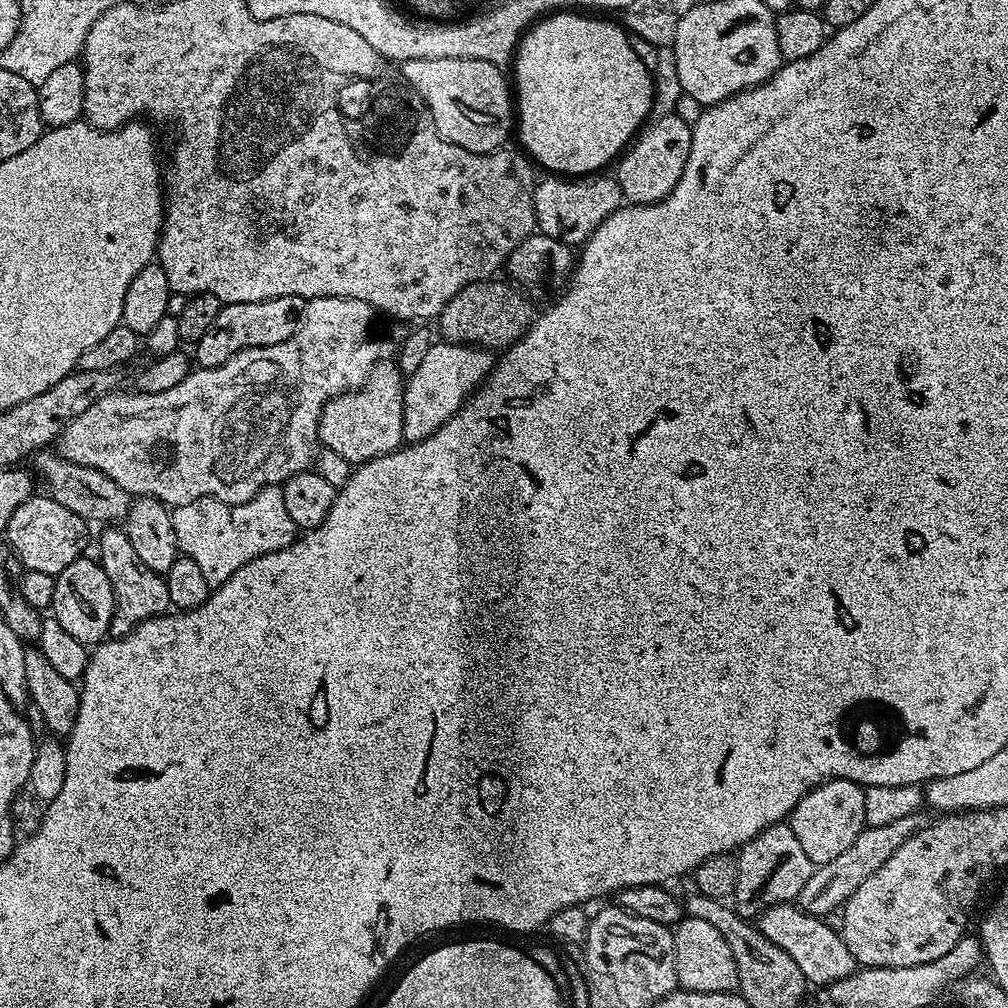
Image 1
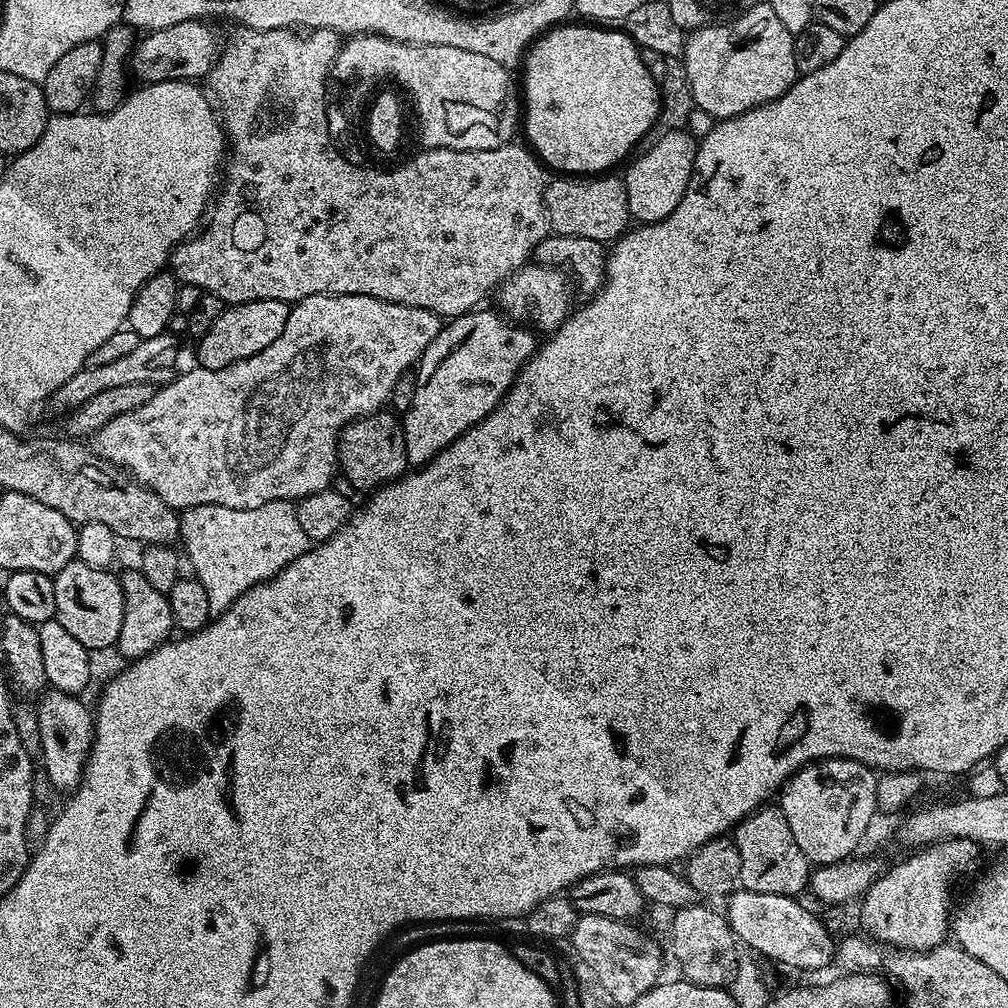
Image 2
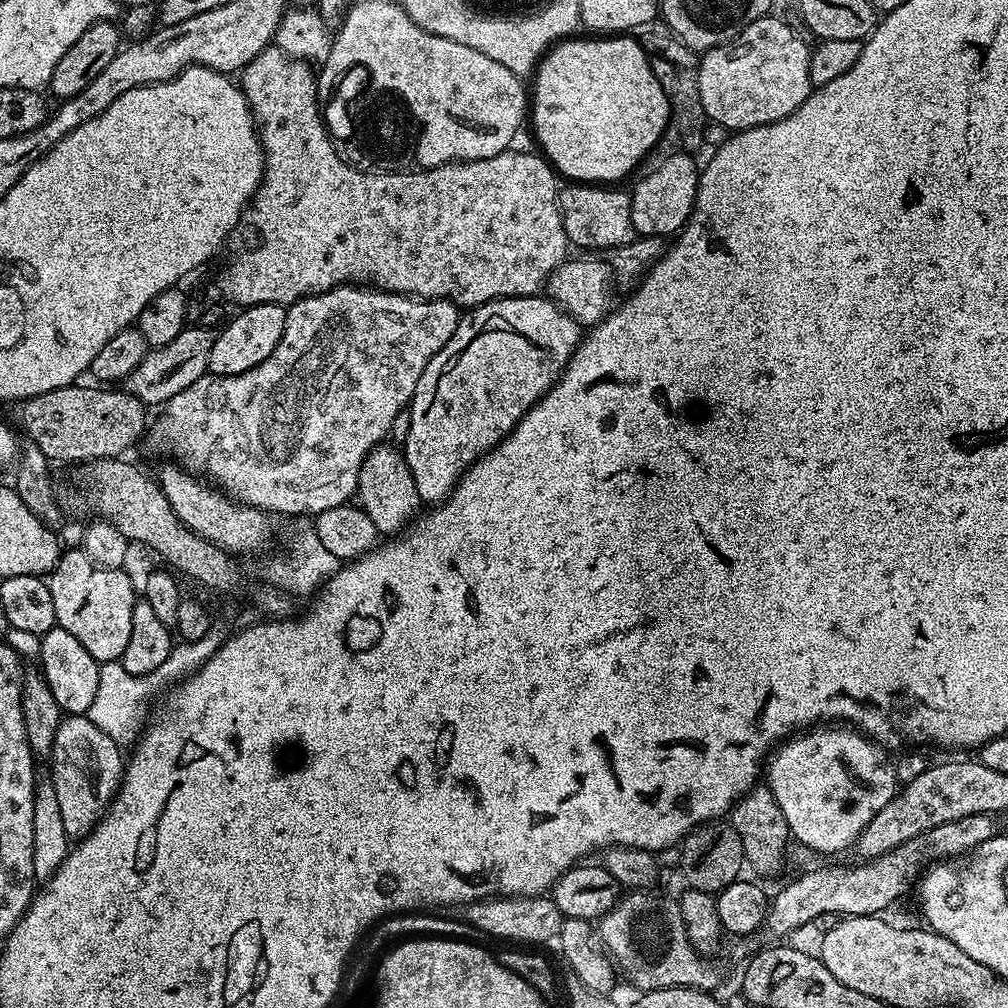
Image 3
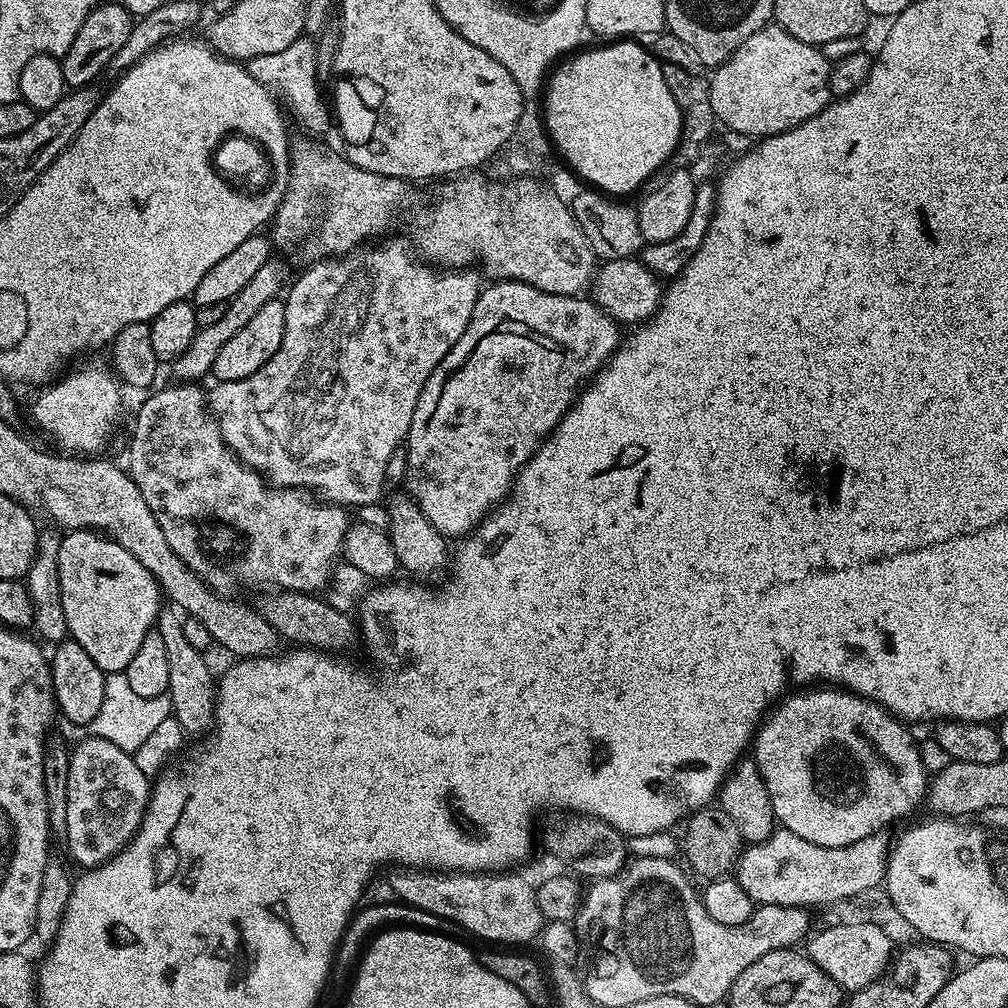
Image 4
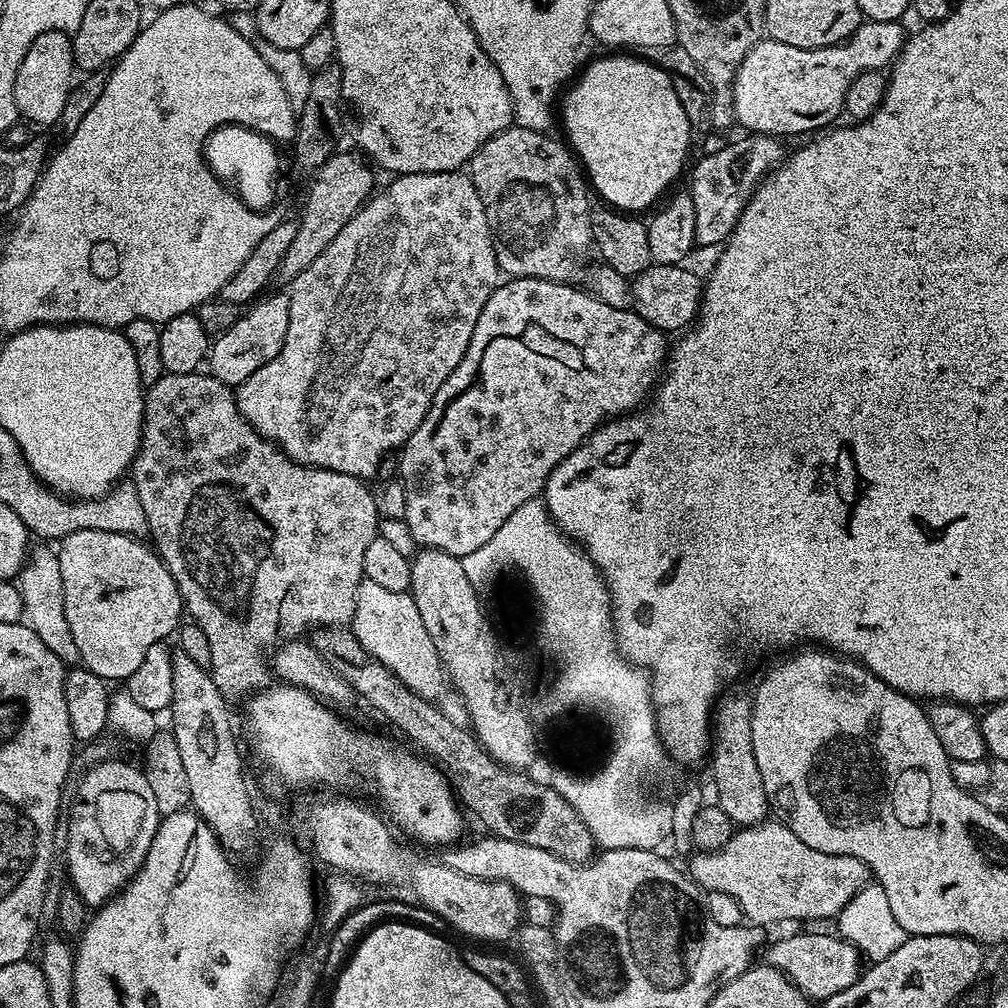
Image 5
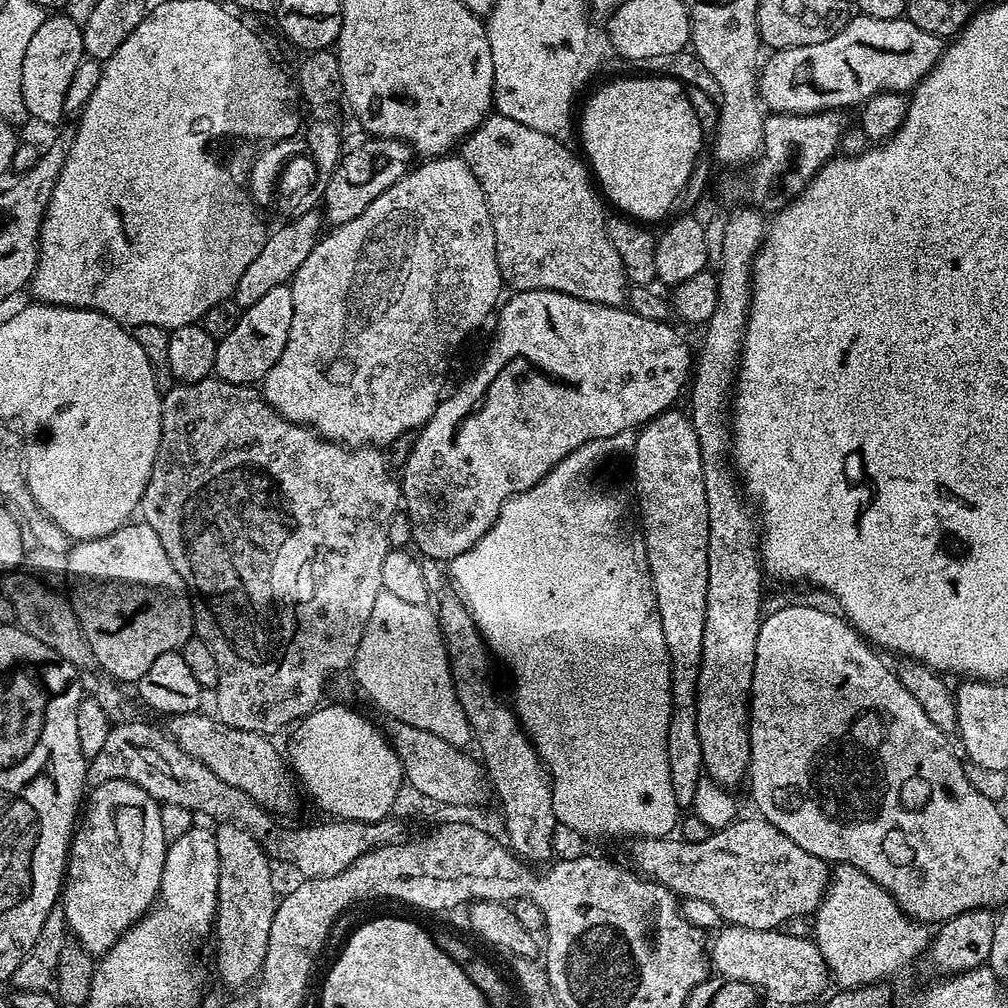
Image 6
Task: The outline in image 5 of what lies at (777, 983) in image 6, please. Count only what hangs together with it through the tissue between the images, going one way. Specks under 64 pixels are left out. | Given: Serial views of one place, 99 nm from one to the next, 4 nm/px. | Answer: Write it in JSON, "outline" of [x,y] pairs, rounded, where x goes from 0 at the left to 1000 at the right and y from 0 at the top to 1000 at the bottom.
{"outline":[[[794,923],[791,929],[778,929],[764,937],[761,938],[761,955],[776,962],[776,966],[783,968],[799,988],[810,994],[831,986],[831,982],[839,982],[839,978],[846,976],[855,963],[853,943],[832,927],[800,927]]]}

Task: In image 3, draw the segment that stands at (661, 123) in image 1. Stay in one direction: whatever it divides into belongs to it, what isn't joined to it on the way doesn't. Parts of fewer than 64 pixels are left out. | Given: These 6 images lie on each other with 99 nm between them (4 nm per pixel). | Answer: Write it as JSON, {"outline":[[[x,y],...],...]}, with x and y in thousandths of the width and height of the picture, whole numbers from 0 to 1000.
{"outline":[[[671,151],[667,155],[660,155],[654,160],[648,171],[643,171],[631,183],[631,188],[626,188],[627,195],[627,219],[632,235],[642,236],[653,234],[656,236],[670,235],[682,223],[687,207],[690,205],[690,187],[696,181],[695,172],[690,171],[690,163],[682,151]]]}

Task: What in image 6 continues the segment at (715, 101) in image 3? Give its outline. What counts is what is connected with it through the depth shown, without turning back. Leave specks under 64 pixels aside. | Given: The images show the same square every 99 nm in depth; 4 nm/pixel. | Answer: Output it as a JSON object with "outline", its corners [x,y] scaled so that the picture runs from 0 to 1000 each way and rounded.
{"outline":[[[856,14],[846,15],[841,25],[827,38],[819,38],[819,42],[812,42],[812,46],[792,46],[791,48],[775,48],[767,51],[766,56],[757,61],[752,71],[752,90],[759,108],[767,112],[808,113],[809,111],[824,111],[841,109],[844,103],[856,104],[872,91],[904,92],[921,72],[934,63],[938,41],[919,30],[911,30],[907,22],[900,18],[884,20],[883,18],[863,18]]]}

